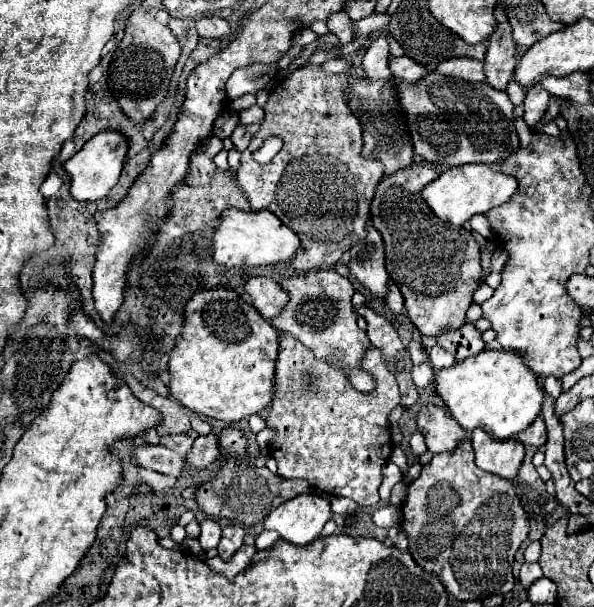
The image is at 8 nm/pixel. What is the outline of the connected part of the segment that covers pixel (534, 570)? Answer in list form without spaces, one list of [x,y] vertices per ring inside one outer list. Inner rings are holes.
[[[524,563],[520,569],[520,583],[524,589],[528,589],[536,579],[542,577],[542,569],[538,563]]]

